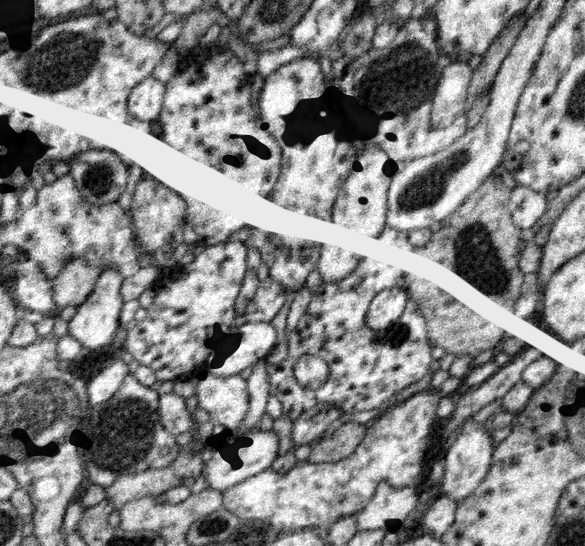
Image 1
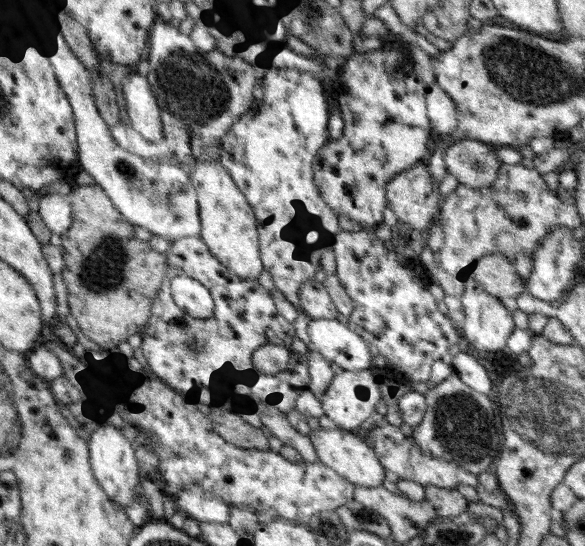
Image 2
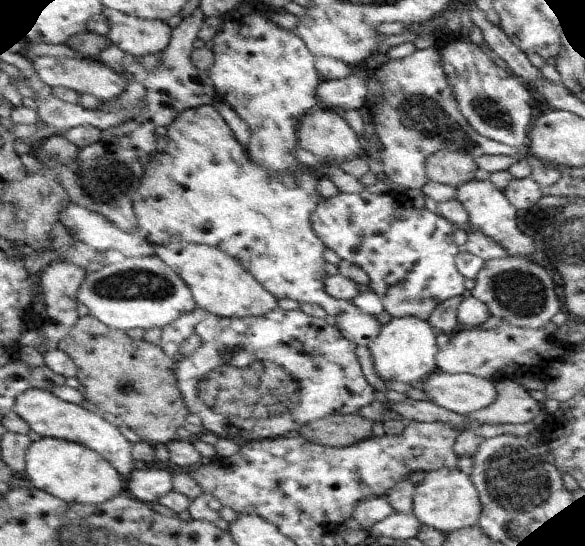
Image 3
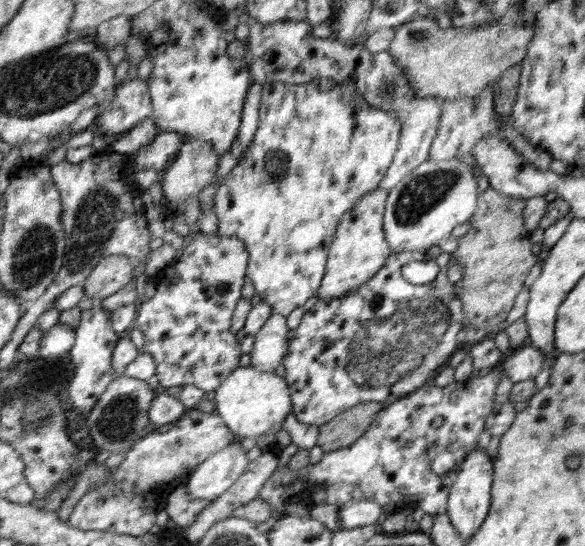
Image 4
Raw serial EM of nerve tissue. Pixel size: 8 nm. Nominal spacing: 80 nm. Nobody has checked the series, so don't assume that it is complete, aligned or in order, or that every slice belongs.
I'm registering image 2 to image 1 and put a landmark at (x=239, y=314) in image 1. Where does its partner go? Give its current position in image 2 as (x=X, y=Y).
(x=343, y=311)

